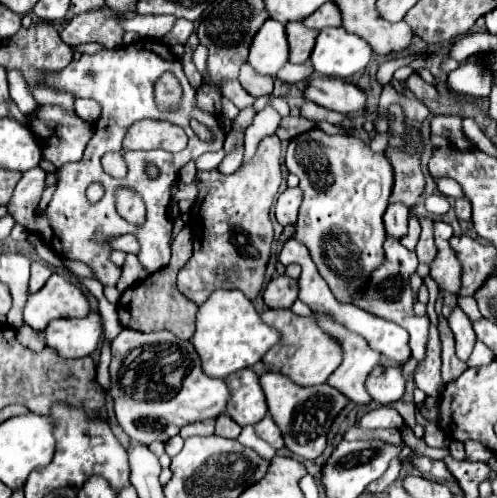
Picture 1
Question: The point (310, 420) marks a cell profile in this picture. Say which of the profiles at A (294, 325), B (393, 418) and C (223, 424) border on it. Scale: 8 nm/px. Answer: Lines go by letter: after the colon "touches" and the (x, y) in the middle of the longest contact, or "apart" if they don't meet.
A: touches (293, 381)
B: apart
C: apart

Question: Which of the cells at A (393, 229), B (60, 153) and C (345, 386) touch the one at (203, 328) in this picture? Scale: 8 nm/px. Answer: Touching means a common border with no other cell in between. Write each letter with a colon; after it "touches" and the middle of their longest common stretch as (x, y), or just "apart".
A: apart
B: apart
C: apart

